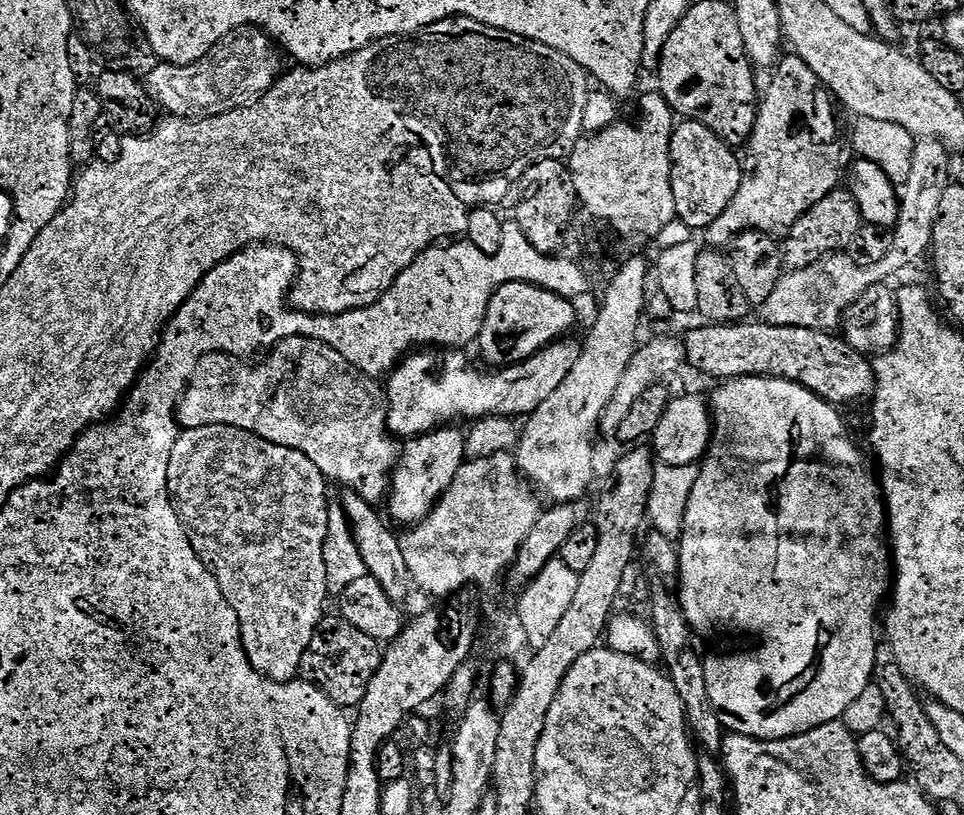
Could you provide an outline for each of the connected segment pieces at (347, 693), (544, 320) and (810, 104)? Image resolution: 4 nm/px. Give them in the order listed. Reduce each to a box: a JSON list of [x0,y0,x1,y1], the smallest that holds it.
[[300,618,381,710],[478,284,576,366],[708,54,844,246]]

